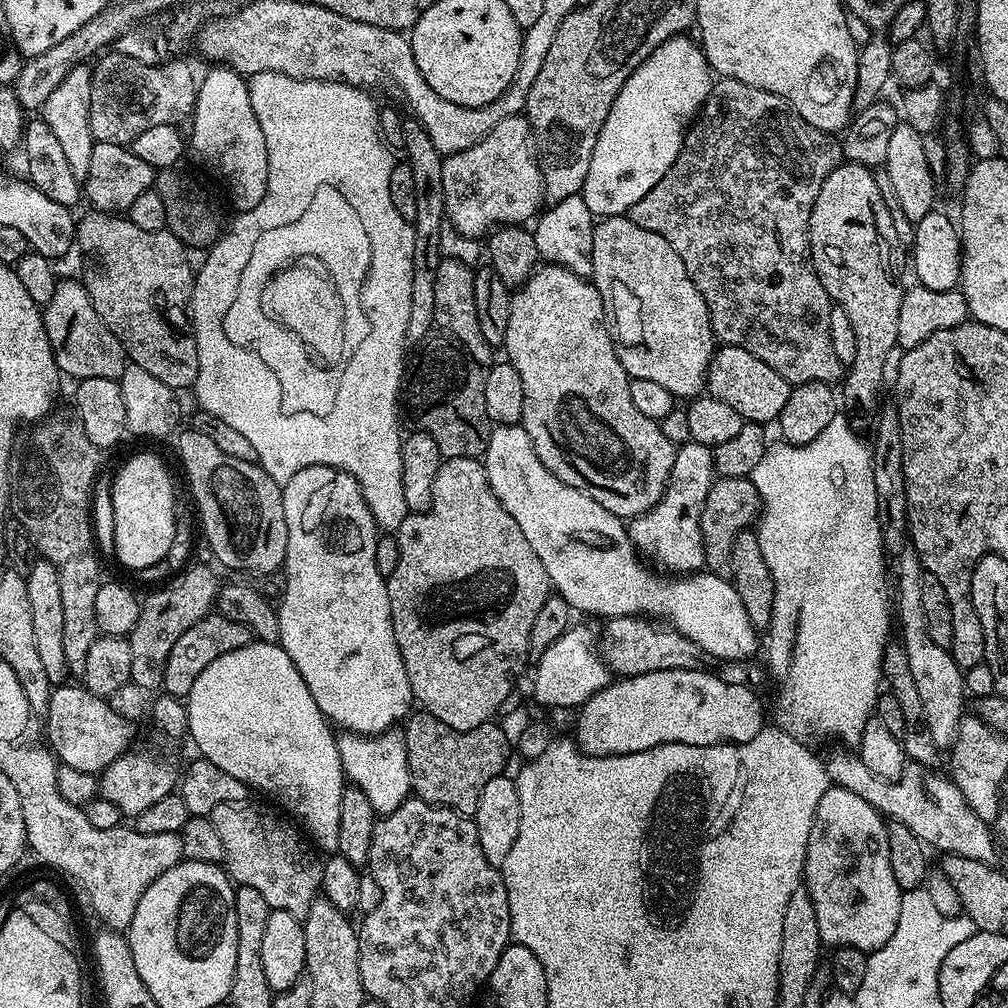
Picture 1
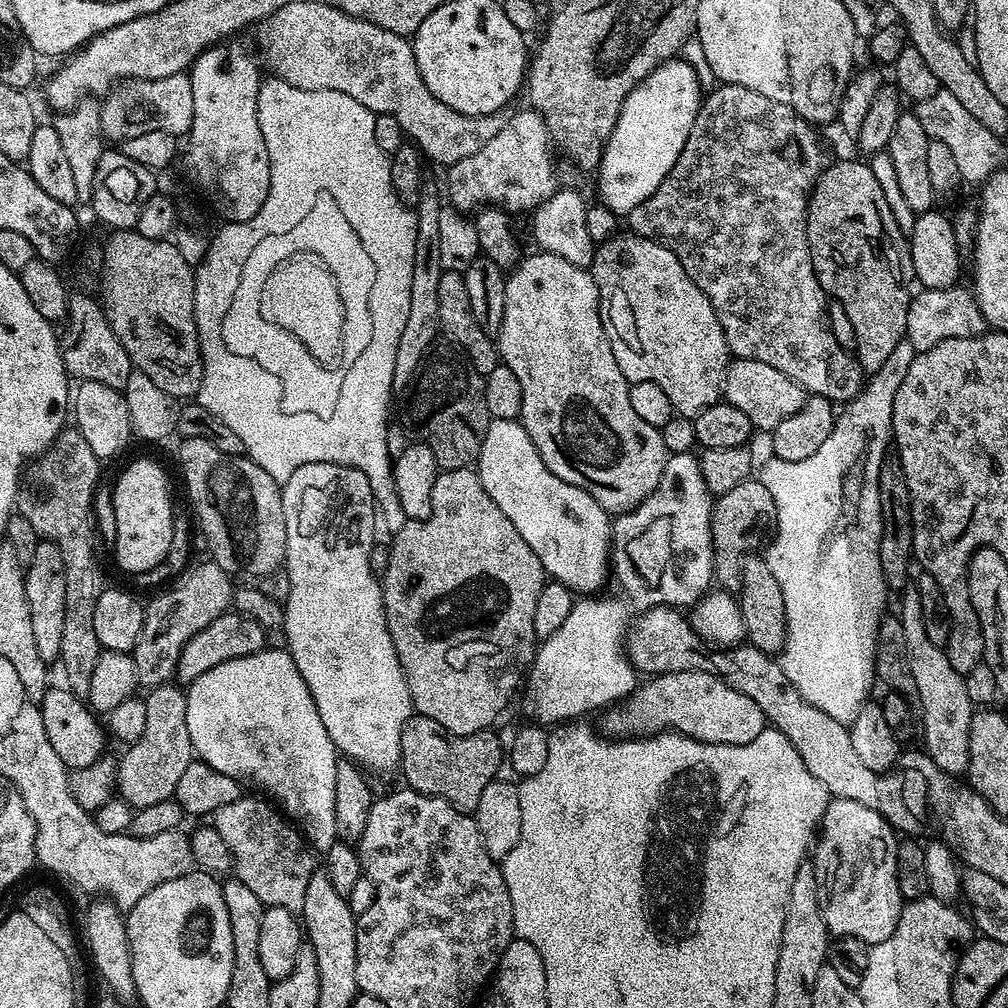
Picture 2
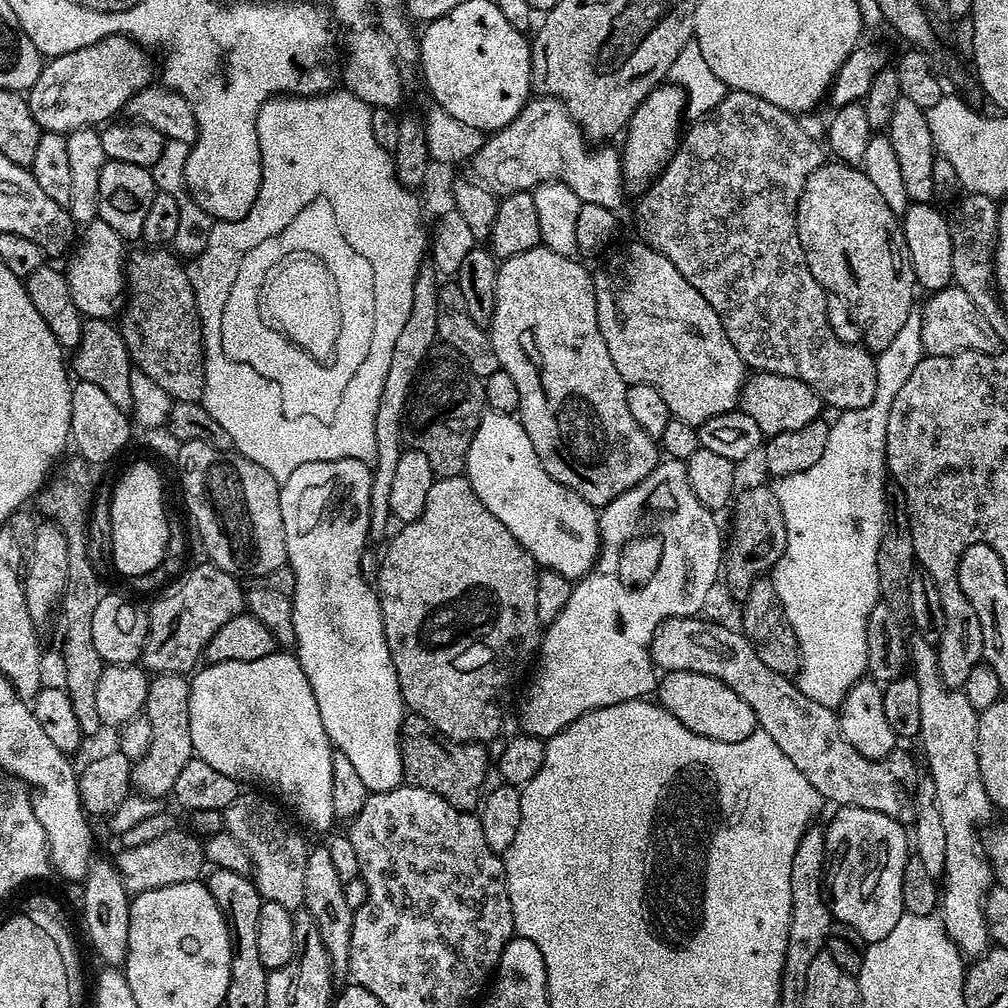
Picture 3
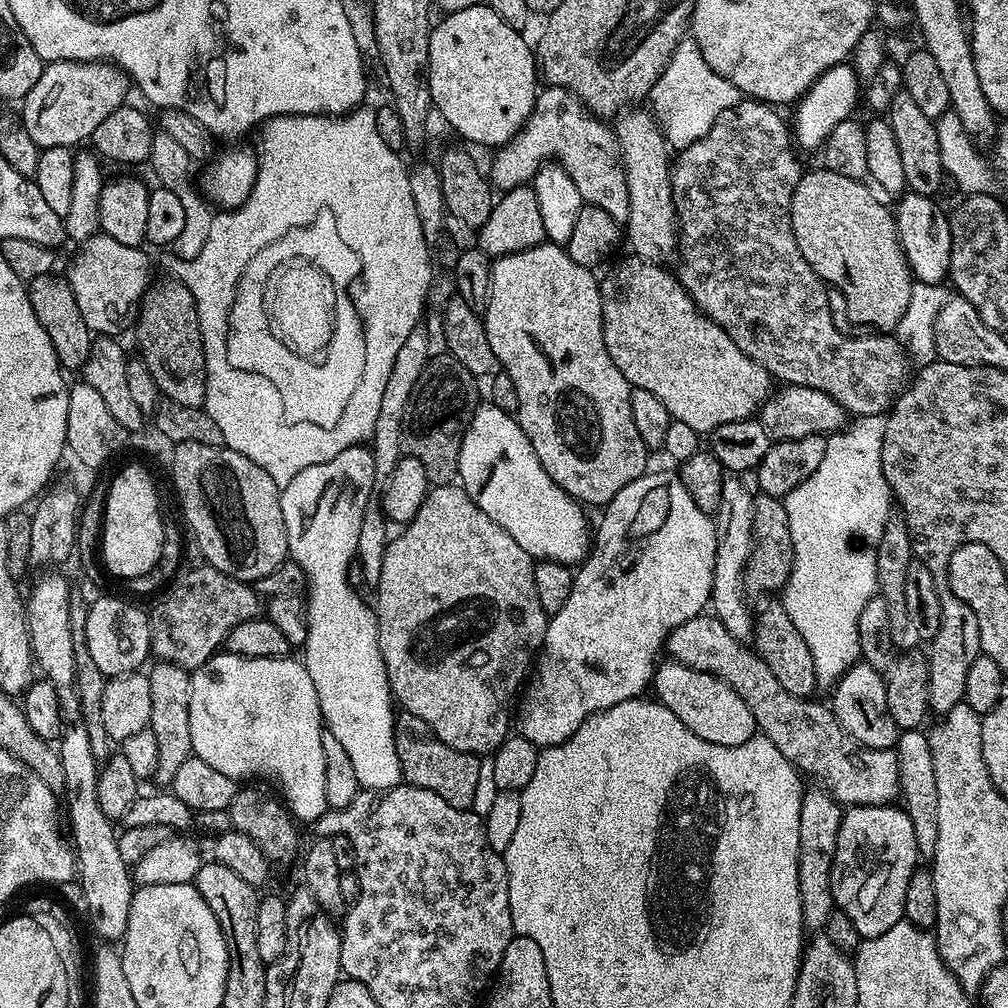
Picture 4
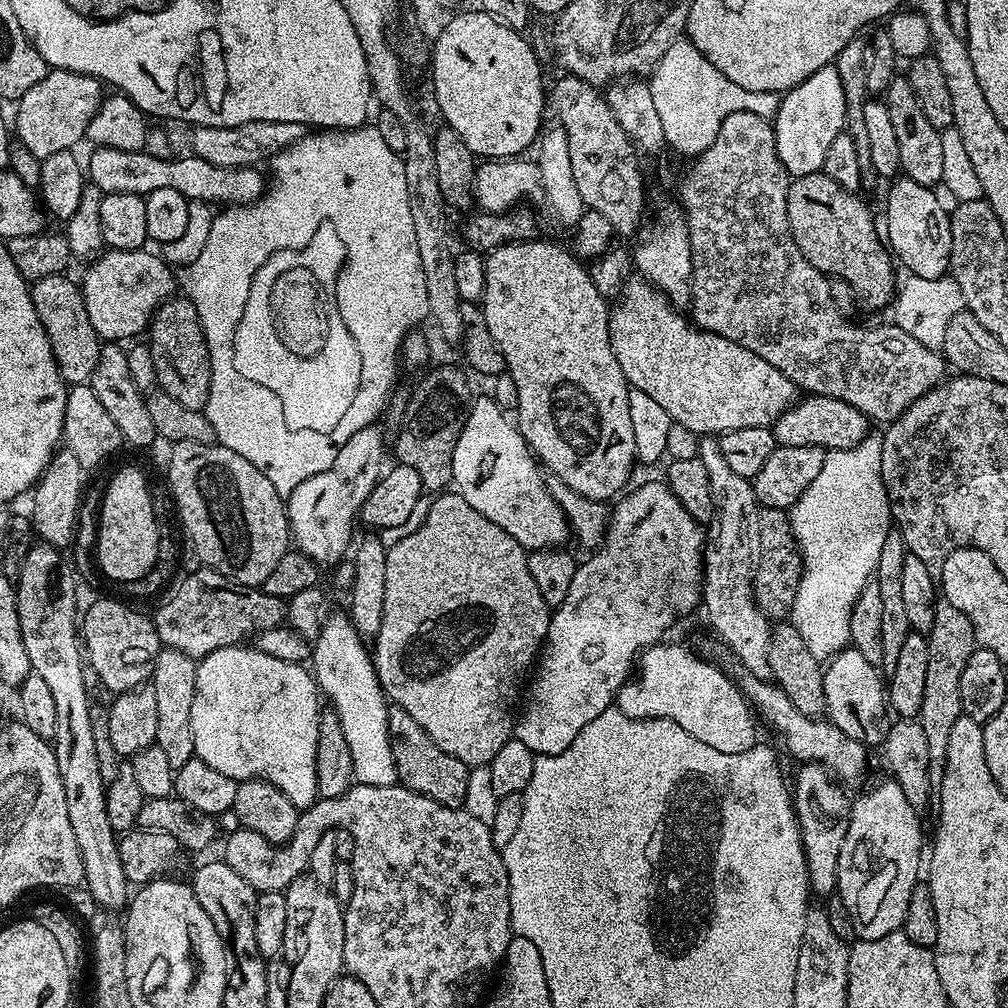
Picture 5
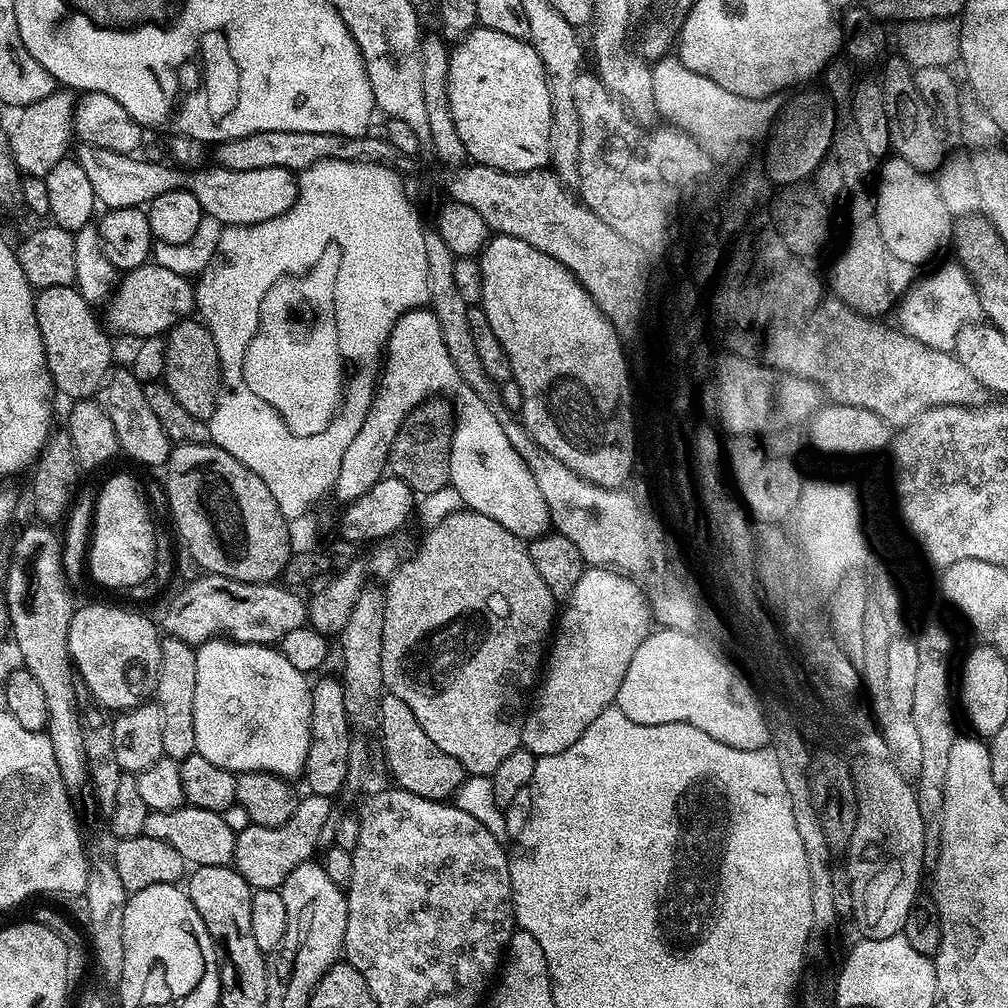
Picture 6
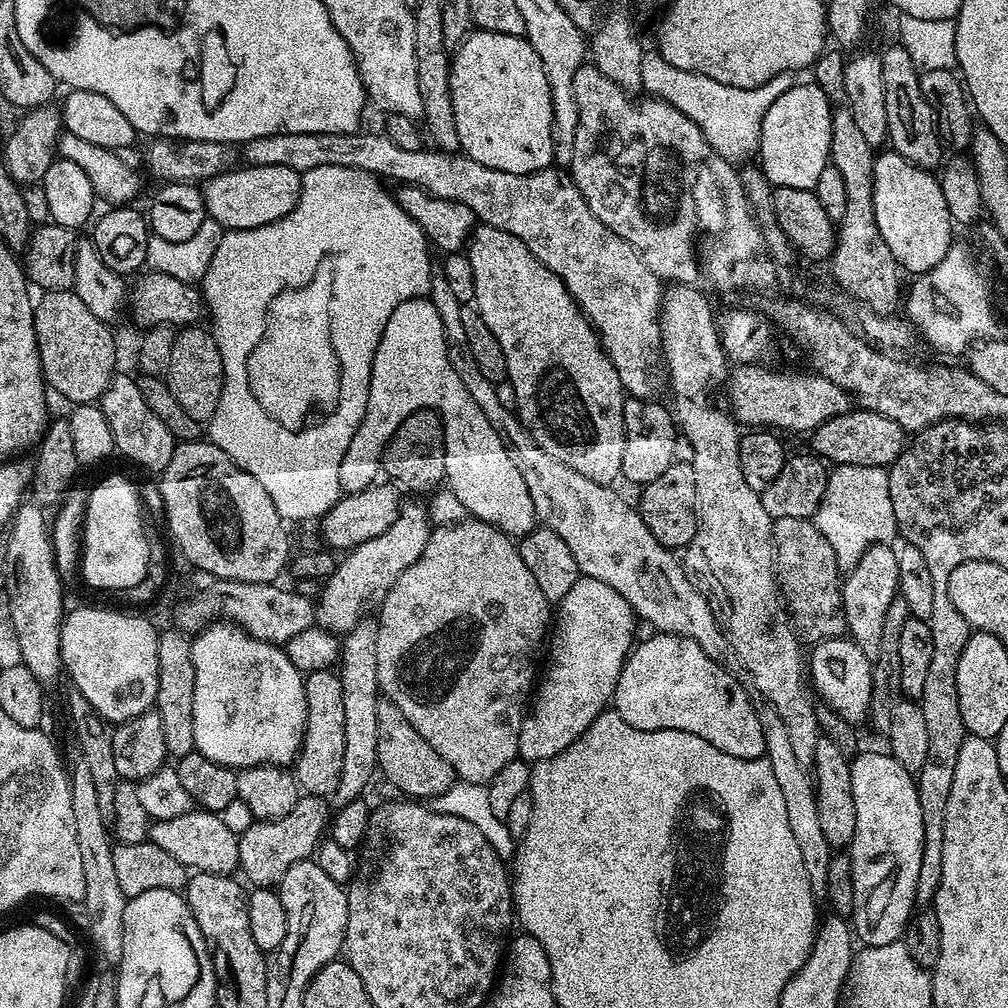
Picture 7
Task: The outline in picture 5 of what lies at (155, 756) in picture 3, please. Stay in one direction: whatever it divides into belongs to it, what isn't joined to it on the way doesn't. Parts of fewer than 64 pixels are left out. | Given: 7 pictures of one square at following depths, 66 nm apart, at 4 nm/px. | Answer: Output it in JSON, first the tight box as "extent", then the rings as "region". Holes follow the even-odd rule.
{"extent":[150,647,197,770],"region":[[[161,647],[154,660],[154,670],[150,687],[154,690],[154,698],[158,702],[158,734],[155,747],[161,748],[166,754],[173,770],[186,766],[196,755],[194,750],[194,730],[190,726],[190,706],[194,706],[194,690],[196,689],[197,661],[191,656],[182,654],[182,650]]]}

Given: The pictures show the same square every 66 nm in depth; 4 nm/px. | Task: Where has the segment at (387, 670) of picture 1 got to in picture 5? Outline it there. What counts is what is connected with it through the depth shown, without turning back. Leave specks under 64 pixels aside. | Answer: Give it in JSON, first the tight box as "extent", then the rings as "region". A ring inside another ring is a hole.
{"extent":[287,424,397,786],"region":[[[368,424],[350,442],[338,450],[328,472],[306,478],[287,497],[288,527],[291,539],[299,551],[307,552],[312,561],[321,566],[335,566],[353,543],[352,527],[357,527],[360,507],[366,502],[370,490],[382,475],[380,459],[384,456],[384,436],[376,424]],[[348,614],[342,616],[329,615],[320,633],[310,648],[310,671],[314,683],[322,693],[323,699],[330,703],[331,711],[338,714],[338,722],[342,722],[342,734],[346,734],[346,746],[350,746],[350,758],[354,758],[354,780],[366,786],[390,786],[397,783],[394,754],[390,750],[388,737],[389,701],[384,694],[384,687],[376,677],[376,668],[372,665],[372,652],[364,649],[365,641],[352,624]]]}

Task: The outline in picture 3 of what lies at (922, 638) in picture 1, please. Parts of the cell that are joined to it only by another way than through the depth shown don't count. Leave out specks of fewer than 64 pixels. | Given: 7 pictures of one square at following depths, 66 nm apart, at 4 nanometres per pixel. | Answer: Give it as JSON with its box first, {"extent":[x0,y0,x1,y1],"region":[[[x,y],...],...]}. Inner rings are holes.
{"extent":[910,638,994,958],"region":[[[922,638],[911,641],[910,672],[918,686],[914,712],[920,715],[920,744],[928,763],[926,772],[934,782],[938,814],[942,814],[942,827],[946,829],[946,866],[942,877],[944,929],[965,957],[975,958],[983,956],[990,947],[984,899],[994,884],[992,865],[984,853],[984,841],[981,833],[976,833],[976,827],[987,825],[987,820],[994,815],[978,770],[978,713],[970,706],[963,690],[948,688],[942,682],[935,647]]]}

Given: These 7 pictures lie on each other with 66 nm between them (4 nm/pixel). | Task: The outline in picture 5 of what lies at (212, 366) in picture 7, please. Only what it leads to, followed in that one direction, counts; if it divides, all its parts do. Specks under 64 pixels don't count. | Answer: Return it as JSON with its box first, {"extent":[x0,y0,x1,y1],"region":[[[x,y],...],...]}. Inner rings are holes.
{"extent":[146,298,210,410],"region":[[[187,298],[165,301],[156,309],[146,329],[146,343],[150,358],[154,358],[154,374],[159,391],[170,394],[170,398],[182,402],[182,406],[190,406],[190,410],[203,410],[210,398],[210,354],[198,310],[194,310]]]}

